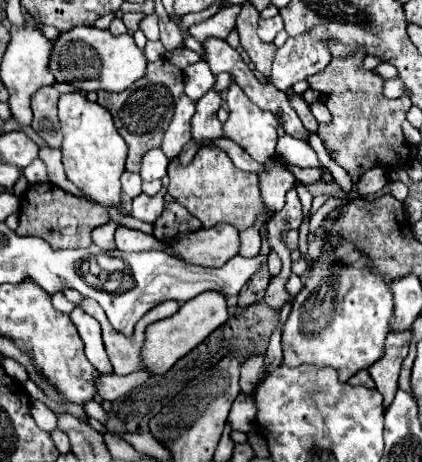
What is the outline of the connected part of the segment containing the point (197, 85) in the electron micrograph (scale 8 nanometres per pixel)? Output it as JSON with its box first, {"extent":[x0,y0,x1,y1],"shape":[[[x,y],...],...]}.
{"extent":[185,62,215,102],"shape":[[[195,62],[185,68],[185,94],[191,102],[197,102],[203,94],[207,94],[215,84],[215,76],[211,74],[205,62]]]}

